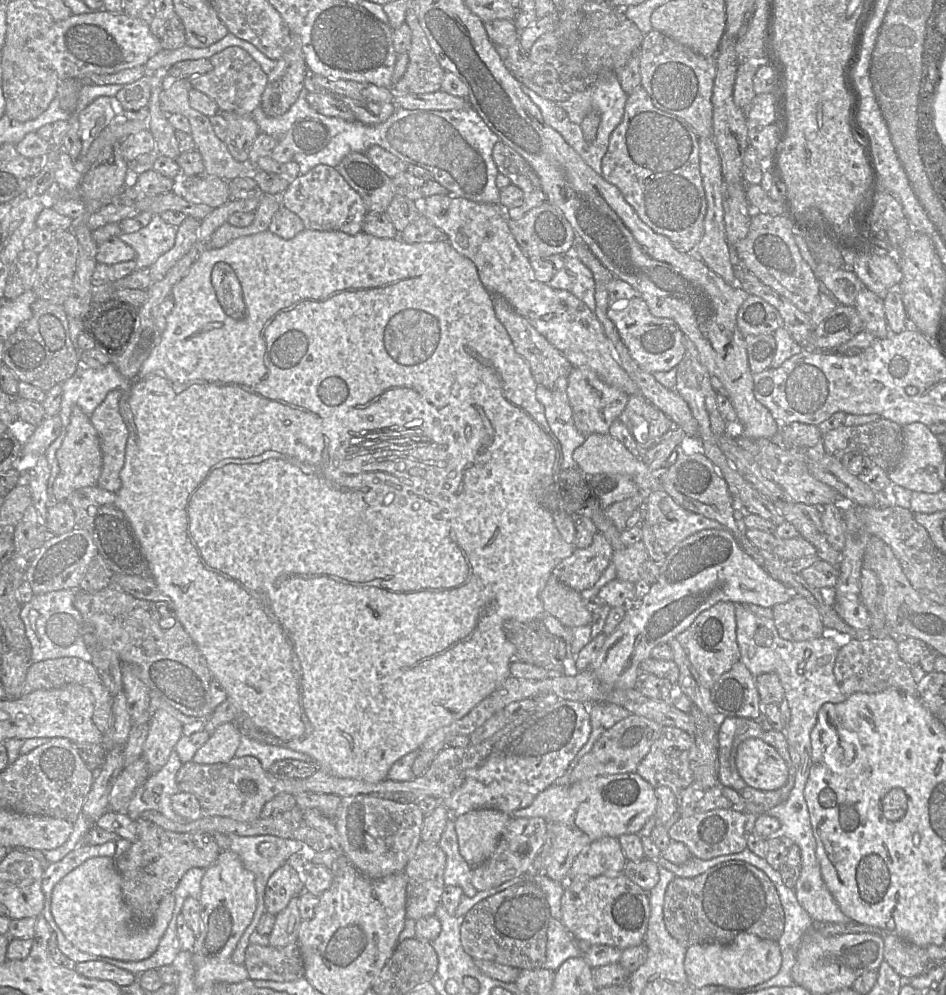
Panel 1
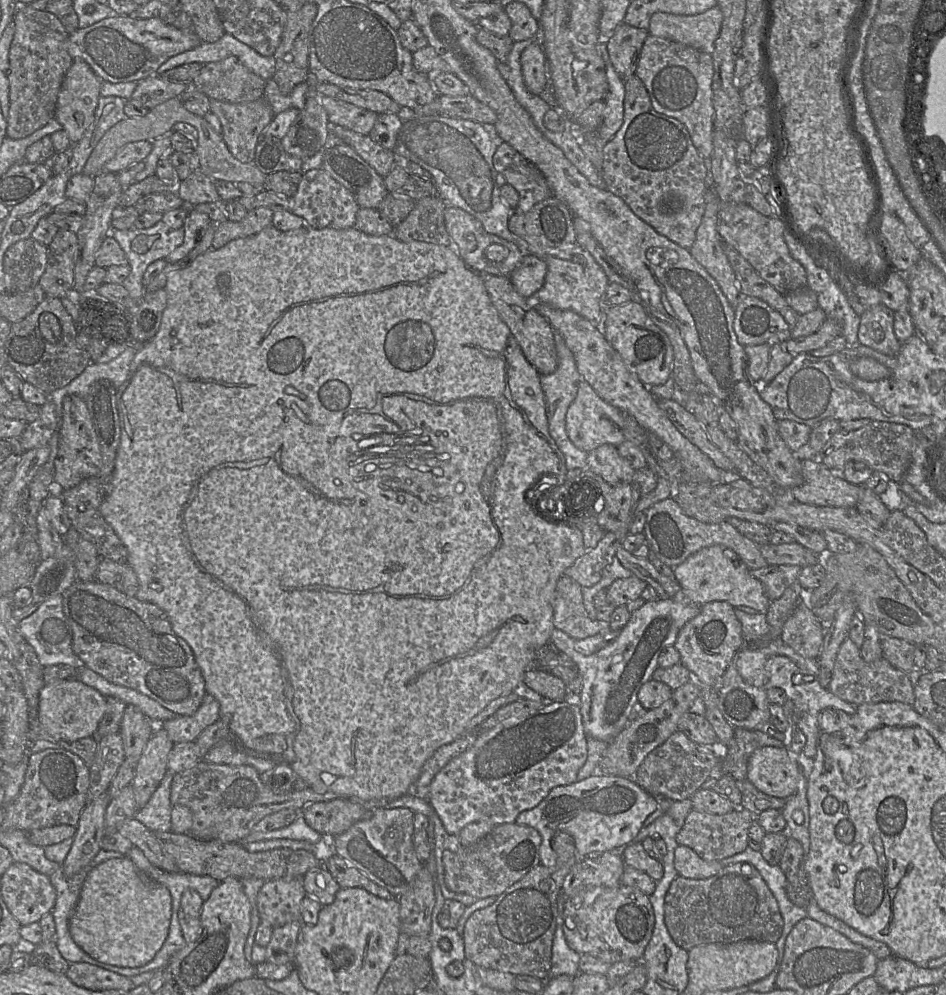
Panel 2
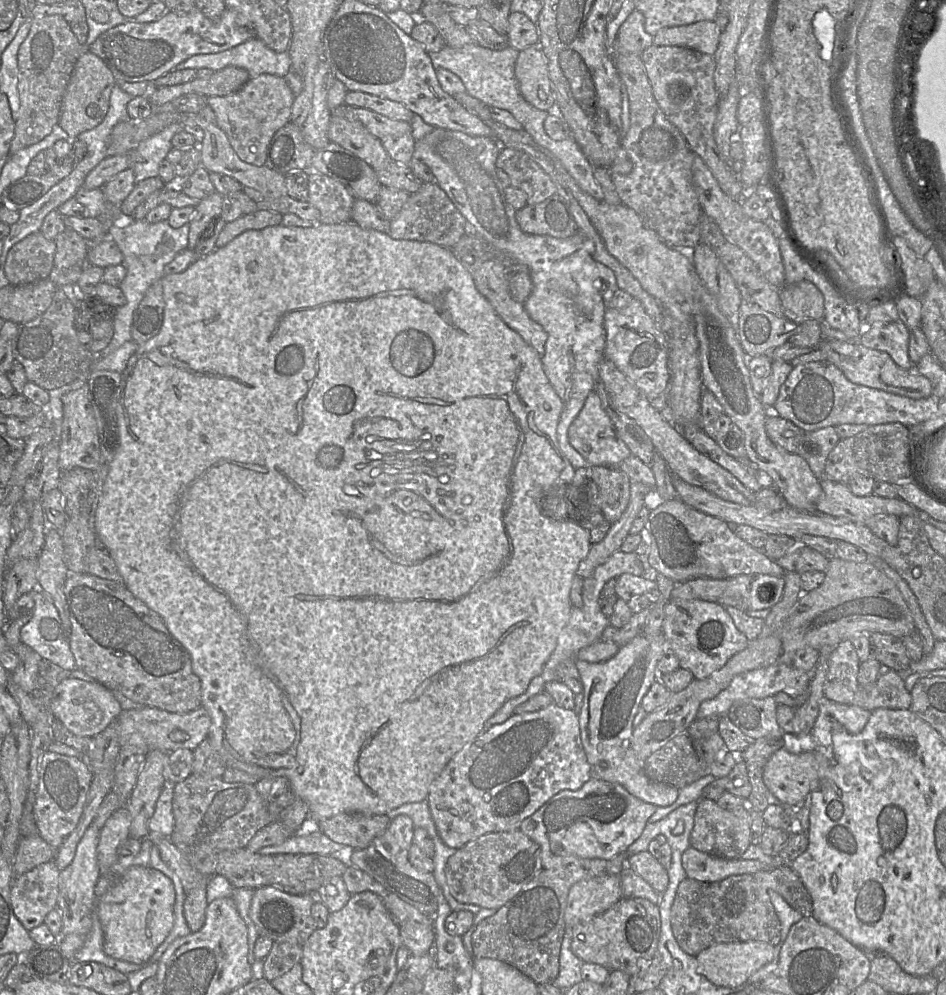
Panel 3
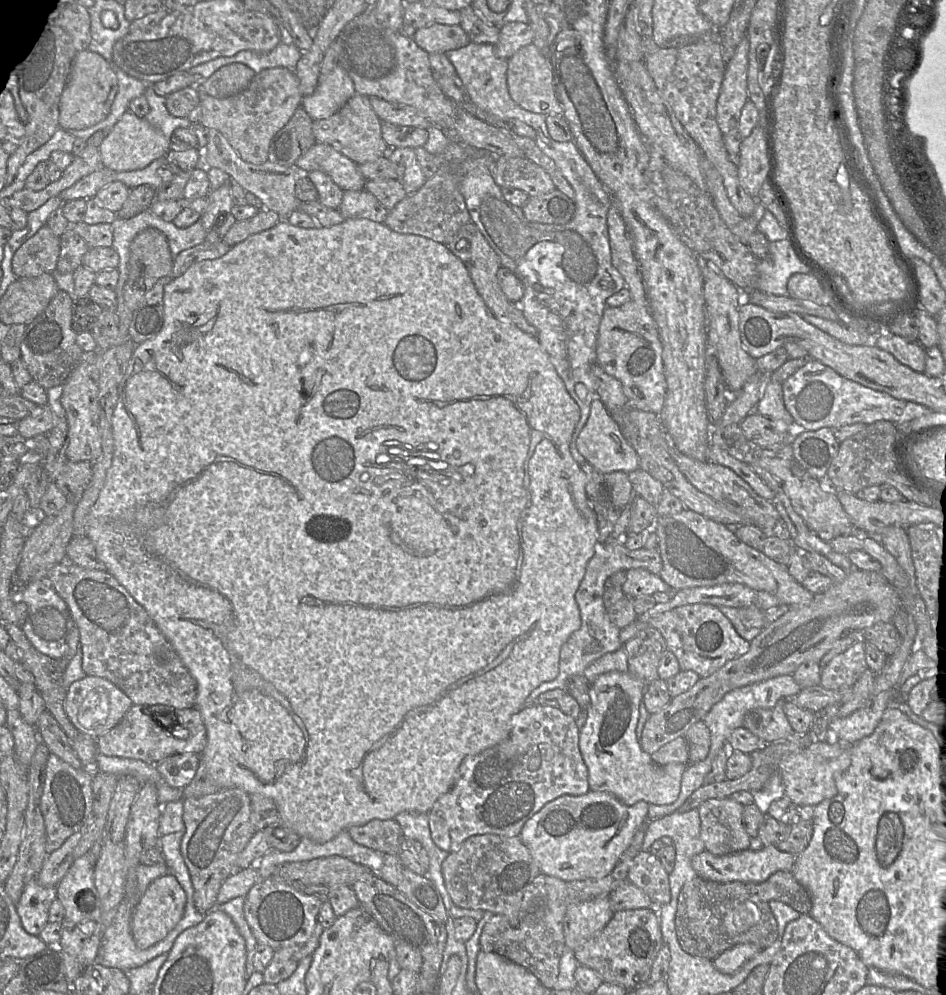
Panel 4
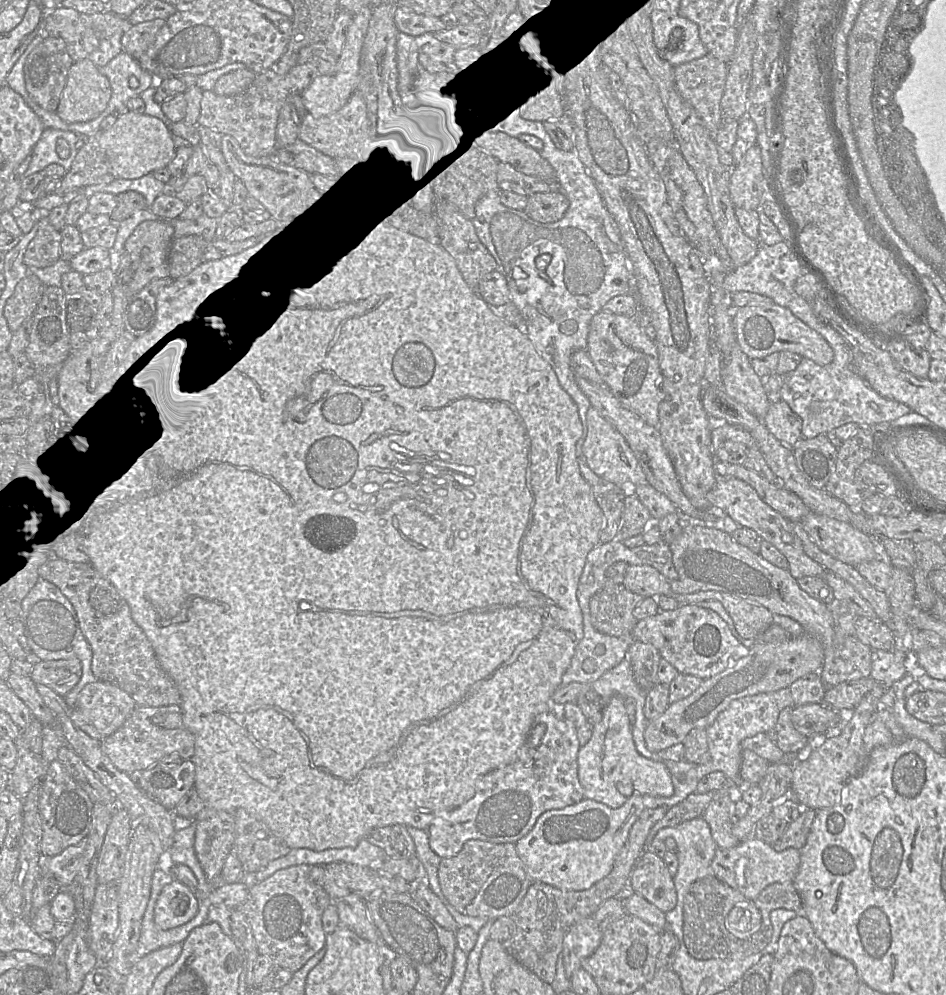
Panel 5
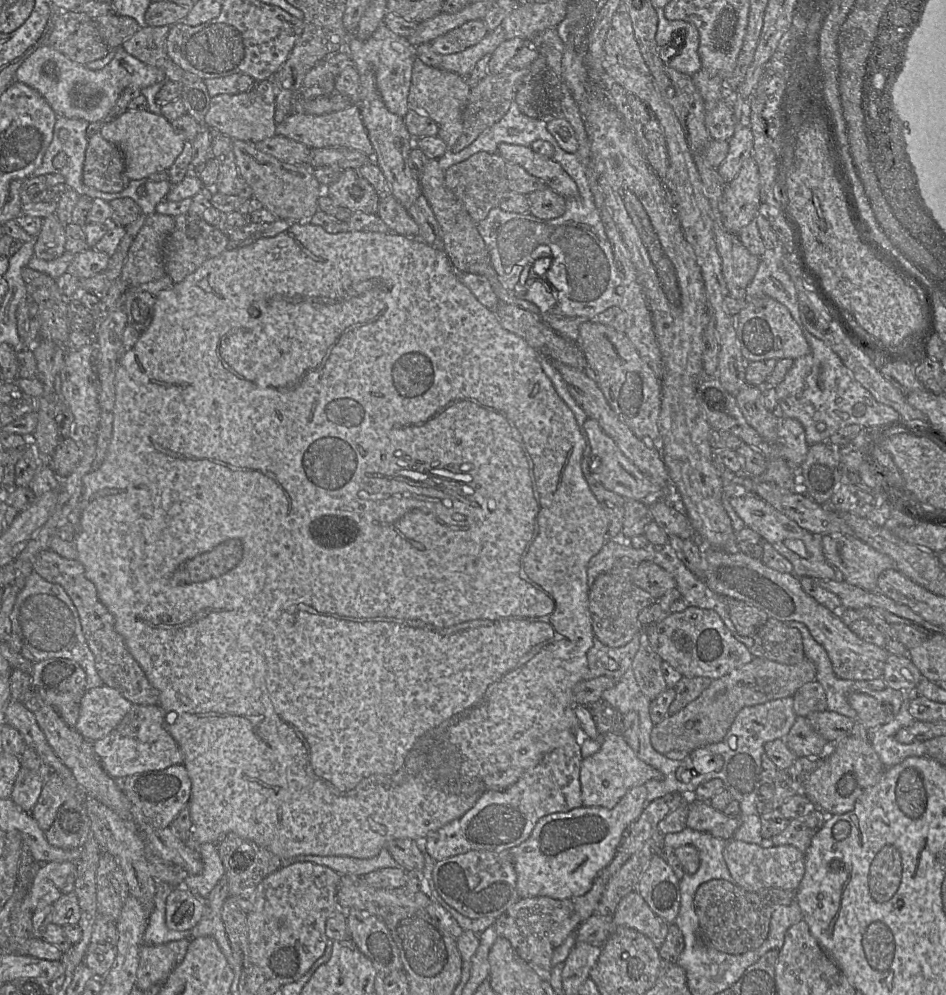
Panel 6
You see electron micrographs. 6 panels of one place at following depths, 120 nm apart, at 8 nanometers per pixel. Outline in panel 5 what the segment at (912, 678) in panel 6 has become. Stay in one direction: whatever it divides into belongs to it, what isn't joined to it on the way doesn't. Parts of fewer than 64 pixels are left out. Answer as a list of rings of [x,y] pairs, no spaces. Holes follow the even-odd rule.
[[[872,650],[871,659],[870,677],[885,686],[893,686],[909,671],[903,652]]]

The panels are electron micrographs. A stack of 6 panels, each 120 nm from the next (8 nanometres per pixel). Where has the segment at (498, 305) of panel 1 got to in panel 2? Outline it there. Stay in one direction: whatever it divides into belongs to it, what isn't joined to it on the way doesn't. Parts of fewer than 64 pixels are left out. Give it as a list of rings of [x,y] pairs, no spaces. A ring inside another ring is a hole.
[[[481,274],[485,287],[499,316],[509,327],[527,361],[541,375],[553,373],[558,365],[554,329],[534,307],[534,301],[522,297],[514,288],[510,276]]]

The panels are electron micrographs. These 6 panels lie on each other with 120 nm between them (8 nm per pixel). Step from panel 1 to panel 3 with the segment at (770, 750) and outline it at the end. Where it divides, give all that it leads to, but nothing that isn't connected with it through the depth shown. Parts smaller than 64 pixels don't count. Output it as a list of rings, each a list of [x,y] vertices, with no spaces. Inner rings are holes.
[[[784,747],[772,754],[763,771],[763,782],[769,791],[786,807],[798,807],[805,802],[820,769],[830,766],[828,751],[815,749],[802,753],[791,753]]]

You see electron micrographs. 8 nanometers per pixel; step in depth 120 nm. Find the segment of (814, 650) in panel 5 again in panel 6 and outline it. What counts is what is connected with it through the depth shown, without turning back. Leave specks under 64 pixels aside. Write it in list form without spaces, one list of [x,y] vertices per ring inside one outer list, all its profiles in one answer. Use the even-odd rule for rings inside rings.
[[[754,657],[749,663],[718,679],[712,679],[709,687],[697,699],[655,725],[650,734],[651,745],[664,755],[674,750],[690,753],[703,746],[721,742],[741,709],[792,697],[801,686],[814,681],[815,677],[816,667],[807,658],[797,664],[787,665]]]

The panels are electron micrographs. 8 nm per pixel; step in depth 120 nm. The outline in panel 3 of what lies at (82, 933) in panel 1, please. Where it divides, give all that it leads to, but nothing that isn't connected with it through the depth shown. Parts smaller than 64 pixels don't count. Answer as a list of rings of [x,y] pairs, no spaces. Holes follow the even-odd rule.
[[[130,867],[96,902],[95,915],[103,931],[104,952],[130,963],[148,961],[173,927],[175,898],[173,882],[161,871]]]

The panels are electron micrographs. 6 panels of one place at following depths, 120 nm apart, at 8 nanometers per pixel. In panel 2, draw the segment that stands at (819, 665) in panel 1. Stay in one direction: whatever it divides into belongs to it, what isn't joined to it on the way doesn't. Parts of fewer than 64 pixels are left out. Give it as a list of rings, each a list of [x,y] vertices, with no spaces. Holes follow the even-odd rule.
[[[781,639],[764,645],[744,644],[735,655],[736,667],[743,680],[757,688],[781,688],[790,699],[797,713],[797,726],[806,737],[803,755],[814,759],[820,736],[819,713],[827,708],[854,714],[857,706],[840,699],[820,685],[818,659],[805,658],[796,653]]]

